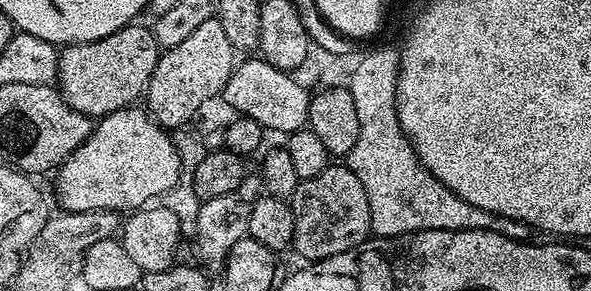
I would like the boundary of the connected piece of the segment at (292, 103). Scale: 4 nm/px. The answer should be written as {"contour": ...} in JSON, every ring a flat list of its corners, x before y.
{"contour":[[257,56,240,61,228,78,221,93,221,100,238,115,255,120,266,131,290,134,302,129,309,119,310,93,288,71,275,68]]}

